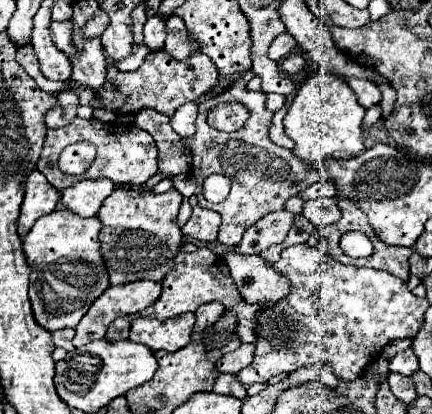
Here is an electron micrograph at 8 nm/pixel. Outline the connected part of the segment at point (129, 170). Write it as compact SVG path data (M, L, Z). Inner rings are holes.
M74 118L72 124L68 124L66 128L58 128L58 130L48 130L46 132L46 140L44 140L44 148L40 154L40 160L36 164L36 168L50 180L50 184L54 184L58 190L64 190L80 180L100 180L100 178L108 178L118 186L140 186L144 184L150 176L154 176L158 172L156 166L156 158L158 158L158 150L156 144L152 140L152 136L148 132L144 132L142 128L138 128L136 124L128 124L128 128L120 122L100 122L96 118L90 120L82 120L82 118ZM74 142L92 142L98 150L94 162L90 164L90 168L80 174L80 176L72 176L72 174L64 174L58 170L58 156L60 152Z

